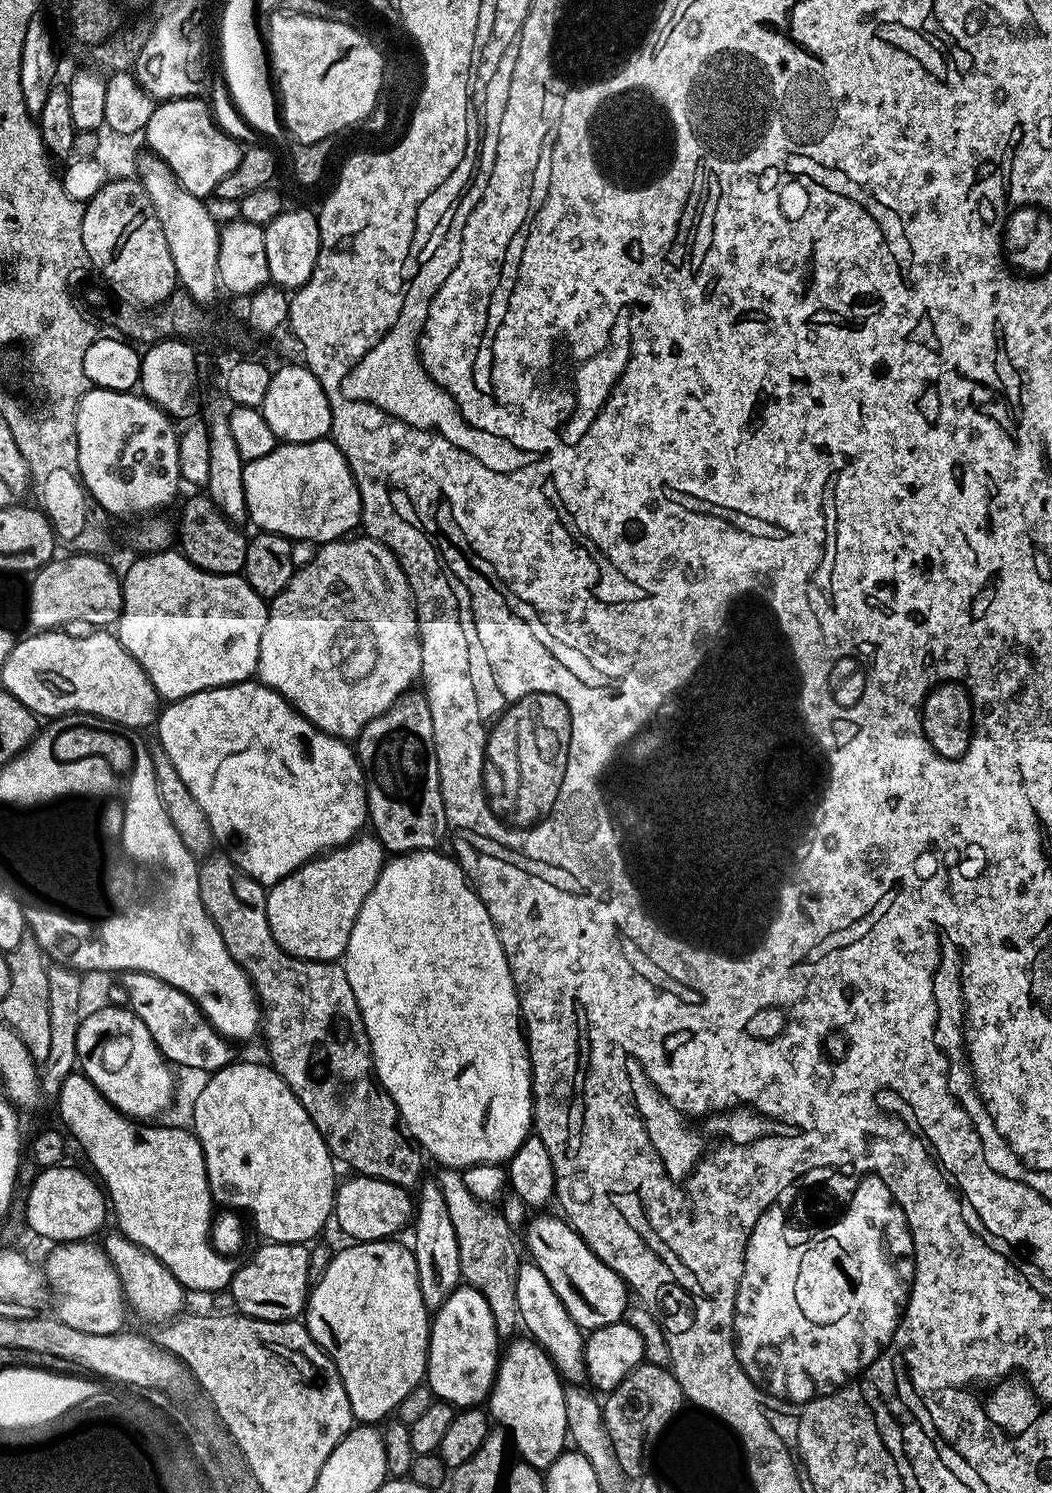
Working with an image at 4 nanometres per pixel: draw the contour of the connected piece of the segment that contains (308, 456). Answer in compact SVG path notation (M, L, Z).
M328 438L315 440L314 442L306 442L305 444L281 443L273 452L266 454L266 458L247 461L244 465L244 497L246 498L246 506L248 507L248 520L251 523L256 523L257 525L255 527L259 531L282 534L291 541L310 540L313 542L331 542L337 538L347 537L351 533L348 531L352 527L357 527L360 524L360 492L356 489L356 477L348 469L346 458L341 454L338 445Z

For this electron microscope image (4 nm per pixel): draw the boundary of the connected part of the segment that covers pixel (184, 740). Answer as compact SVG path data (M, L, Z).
M241 682L239 684L228 684L225 688L211 688L202 690L198 694L190 694L181 700L171 701L161 711L159 720L154 725L154 732L157 732L158 743L166 750L170 762L174 762L174 770L190 786L190 794L194 794L194 799L198 806L206 814L206 818L212 827L212 835L217 841L225 844L227 851L241 870L250 878L254 878L258 883L271 886L282 878L286 878L296 868L317 856L332 851L333 848L341 848L344 844L349 844L351 840L361 835L363 826L369 819L368 795L364 789L364 771L360 768L360 761L354 751L353 745L347 740L340 740L336 736L326 734L320 728L315 728L305 716L297 712L283 696L279 696L273 688L259 682Z

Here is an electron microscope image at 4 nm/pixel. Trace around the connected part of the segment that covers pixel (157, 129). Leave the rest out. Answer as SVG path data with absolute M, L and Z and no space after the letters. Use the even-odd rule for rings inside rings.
M204 98L165 100L157 103L142 136L143 139L148 139L147 147L162 157L166 166L170 166L179 184L190 190L190 194L201 198L211 197L218 182L222 182L222 178L226 178L226 174L230 174L230 170L234 170L234 166L238 166L240 161L241 145L236 145L216 125Z

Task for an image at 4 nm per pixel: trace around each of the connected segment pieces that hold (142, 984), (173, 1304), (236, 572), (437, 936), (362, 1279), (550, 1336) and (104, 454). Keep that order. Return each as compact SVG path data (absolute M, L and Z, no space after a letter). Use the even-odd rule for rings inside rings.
M145 972L123 973L122 983L126 994L130 994L128 1008L135 1016L142 1018L142 1022L146 1022L146 1030L150 1030L158 1050L169 1064L181 1064L184 1068L197 1068L203 1074L211 1074L233 1063L233 1045L213 1028L199 1006L185 992Z
M112 1230L112 1233L102 1240L102 1247L118 1274L127 1305L131 1309L133 1307L142 1319L152 1320L153 1325L163 1324L176 1319L185 1311L186 1289L170 1270L166 1270L161 1260L150 1254L150 1250L130 1242L130 1238L123 1236L119 1230Z
M207 494L192 496L185 502L184 509L180 512L178 548L190 563L210 574L239 576L246 566L246 550L249 542L249 537L243 536L240 531L237 525L224 517L222 510L218 510L216 503Z
M440 850L393 855L378 874L374 890L370 890L366 902L362 902L354 930L350 930L350 942L344 951L342 963L350 982L350 990L354 990L358 1010L364 1019L368 1040L372 1043L374 1075L400 1111L407 1135L445 1169L463 1170L476 1164L503 1165L533 1131L532 1063L528 1060L528 1045L522 1031L520 999L516 997L516 987L508 959L502 950L502 942L498 942L498 934L494 930L494 922L490 922L486 906L482 906L478 894L472 889L455 859L451 855L443 856Z
M399 1239L362 1240L335 1253L322 1280L311 1285L306 1305L306 1327L314 1342L334 1362L350 1398L350 1410L359 1423L379 1425L400 1407L402 1398L425 1379L428 1370L430 1309L422 1302L418 1266L409 1245Z
M524 1262L520 1265L517 1274L517 1304L519 1323L523 1331L528 1331L525 1333L544 1349L545 1354L552 1359L552 1365L556 1371L569 1385L583 1385L586 1380L584 1375L585 1333L576 1325L574 1318L566 1314L566 1306L562 1306L562 1298L554 1294L546 1274L542 1274L542 1270L538 1270L538 1266L534 1263Z
M92 386L78 426L74 468L87 495L96 499L109 517L143 517L159 513L156 511L166 507L182 488L179 445L177 425L157 404L132 390L119 392Z

